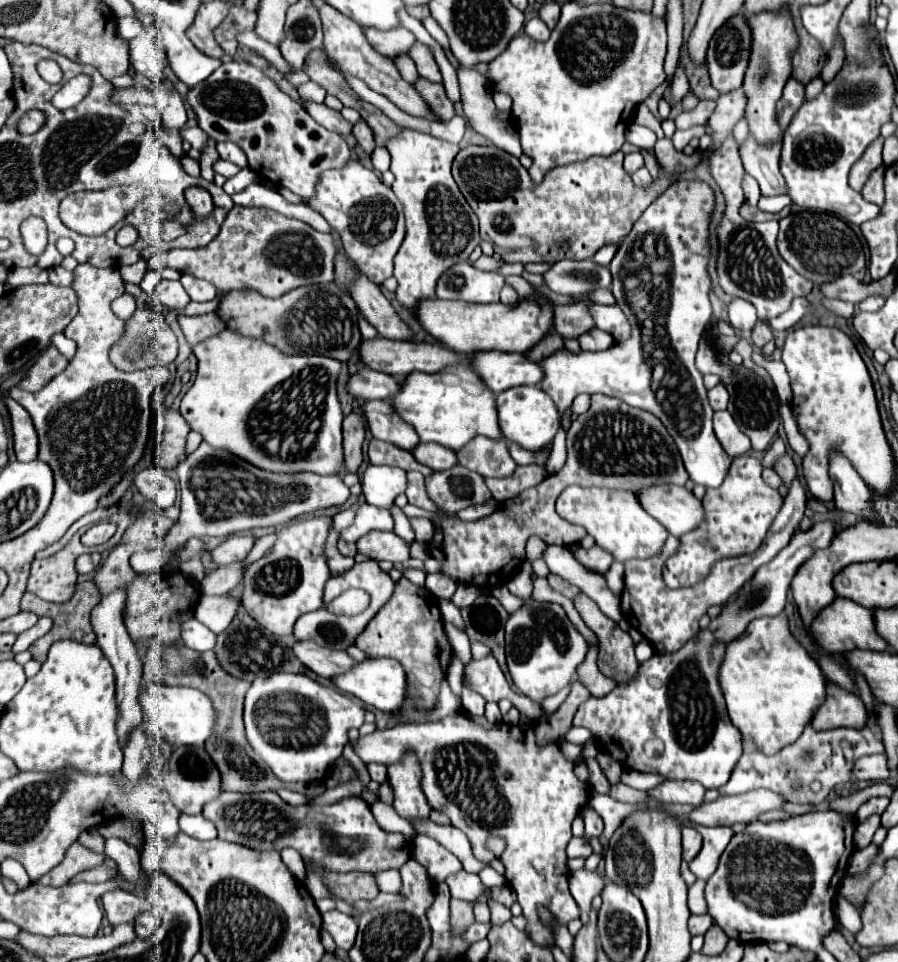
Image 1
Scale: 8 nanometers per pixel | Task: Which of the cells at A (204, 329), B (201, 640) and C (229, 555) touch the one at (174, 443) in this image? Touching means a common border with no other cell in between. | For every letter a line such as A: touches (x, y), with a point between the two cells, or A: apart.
A: apart
B: apart
C: apart

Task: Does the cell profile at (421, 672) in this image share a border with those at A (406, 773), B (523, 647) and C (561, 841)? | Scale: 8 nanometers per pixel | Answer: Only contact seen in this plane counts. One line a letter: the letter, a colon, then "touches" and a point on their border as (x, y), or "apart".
A: apart
B: apart
C: touches (415, 722)

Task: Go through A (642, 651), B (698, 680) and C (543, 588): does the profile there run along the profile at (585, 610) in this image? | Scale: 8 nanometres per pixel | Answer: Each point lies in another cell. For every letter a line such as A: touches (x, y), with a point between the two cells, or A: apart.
A: touches (635, 655)
B: touches (632, 678)
C: touches (584, 622)

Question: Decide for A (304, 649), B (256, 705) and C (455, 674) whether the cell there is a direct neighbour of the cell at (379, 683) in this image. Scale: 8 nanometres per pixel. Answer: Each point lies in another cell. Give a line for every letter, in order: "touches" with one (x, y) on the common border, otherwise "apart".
A: touches (343, 671)
B: touches (339, 690)
C: apart

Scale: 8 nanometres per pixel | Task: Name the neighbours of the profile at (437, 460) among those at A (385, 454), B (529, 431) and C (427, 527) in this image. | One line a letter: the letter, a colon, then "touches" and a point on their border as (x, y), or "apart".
A: touches (419, 461)
B: apart
C: apart

